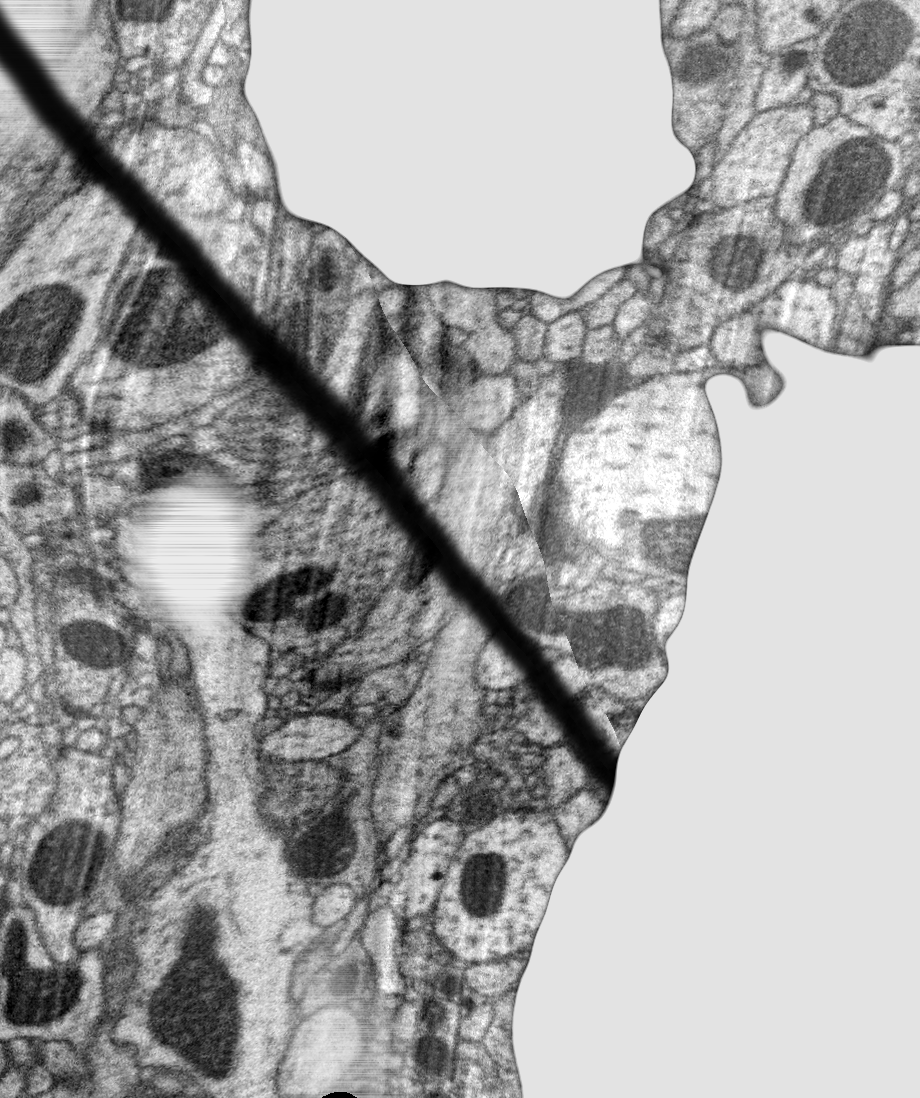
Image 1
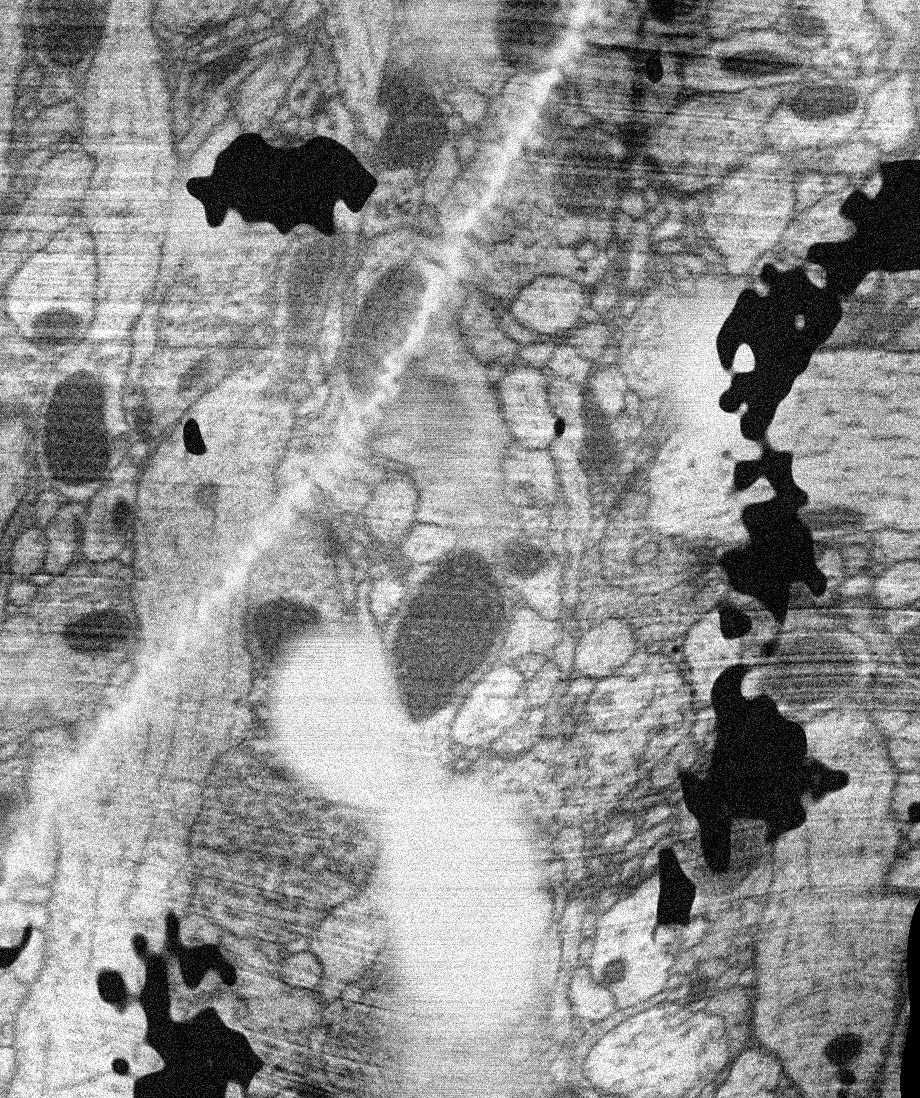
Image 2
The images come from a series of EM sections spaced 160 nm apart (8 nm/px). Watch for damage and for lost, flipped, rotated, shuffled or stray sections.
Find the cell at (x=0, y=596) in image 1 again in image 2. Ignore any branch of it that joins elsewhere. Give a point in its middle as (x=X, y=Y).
(x=26, y=554)

